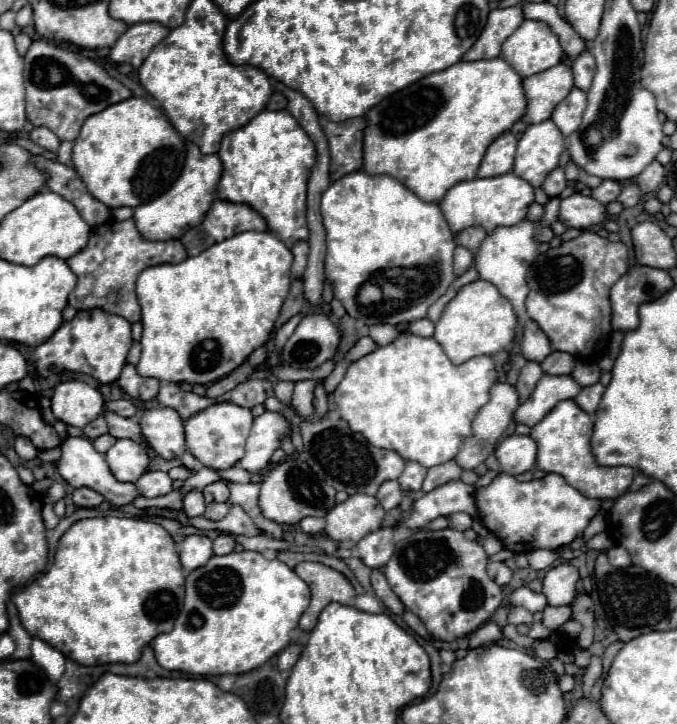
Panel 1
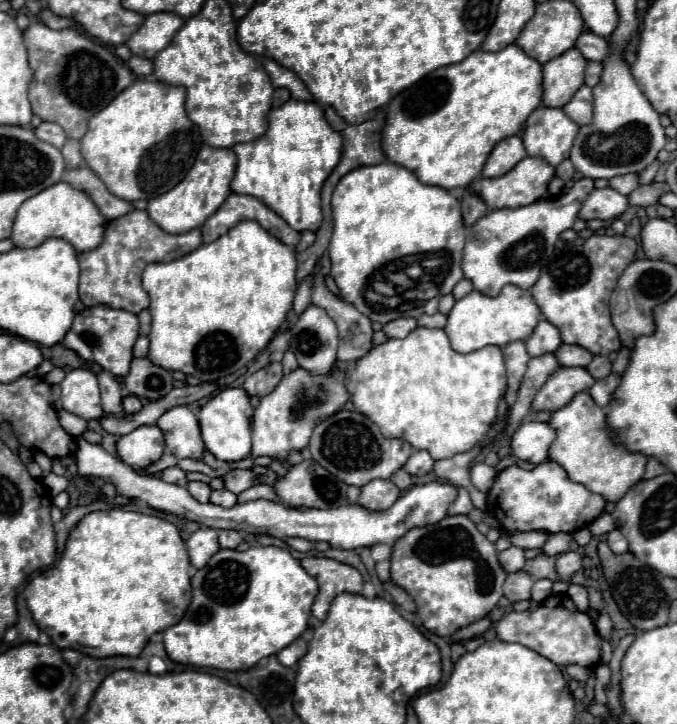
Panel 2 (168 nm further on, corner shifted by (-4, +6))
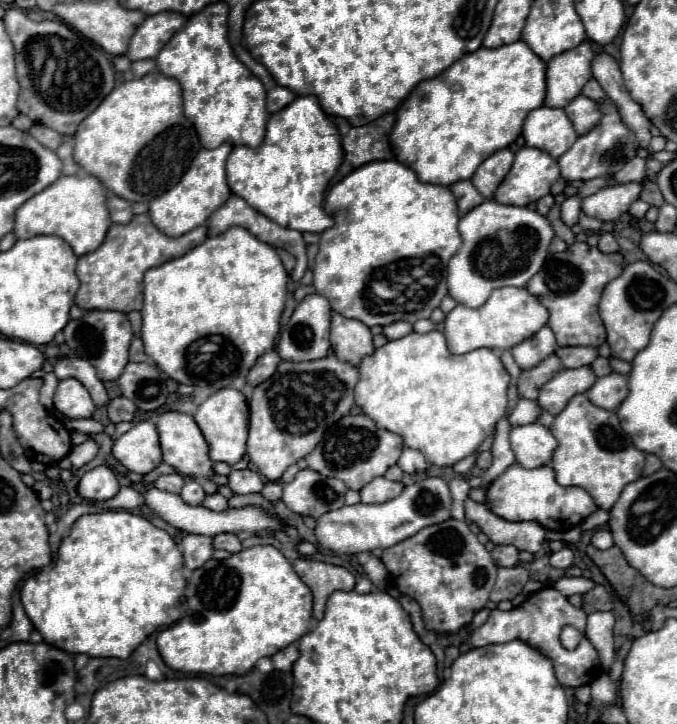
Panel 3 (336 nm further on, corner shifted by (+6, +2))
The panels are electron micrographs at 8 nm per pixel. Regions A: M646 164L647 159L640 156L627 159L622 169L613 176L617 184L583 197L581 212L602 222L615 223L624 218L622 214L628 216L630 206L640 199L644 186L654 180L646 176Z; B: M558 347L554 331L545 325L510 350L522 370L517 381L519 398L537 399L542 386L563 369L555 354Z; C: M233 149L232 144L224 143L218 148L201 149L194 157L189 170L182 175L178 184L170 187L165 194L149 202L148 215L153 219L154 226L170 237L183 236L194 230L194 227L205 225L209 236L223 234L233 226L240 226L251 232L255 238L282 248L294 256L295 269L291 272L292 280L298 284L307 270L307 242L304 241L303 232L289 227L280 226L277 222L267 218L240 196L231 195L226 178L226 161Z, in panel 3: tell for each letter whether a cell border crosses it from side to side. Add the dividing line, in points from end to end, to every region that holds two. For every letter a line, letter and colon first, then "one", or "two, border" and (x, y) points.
A: two, border (647, 177), (640, 181), (628, 181), (617, 184)
B: two, border (554, 353), (548, 355), (536, 365), (522, 370)
C: two, border (230, 194), (207, 218), (205, 225)

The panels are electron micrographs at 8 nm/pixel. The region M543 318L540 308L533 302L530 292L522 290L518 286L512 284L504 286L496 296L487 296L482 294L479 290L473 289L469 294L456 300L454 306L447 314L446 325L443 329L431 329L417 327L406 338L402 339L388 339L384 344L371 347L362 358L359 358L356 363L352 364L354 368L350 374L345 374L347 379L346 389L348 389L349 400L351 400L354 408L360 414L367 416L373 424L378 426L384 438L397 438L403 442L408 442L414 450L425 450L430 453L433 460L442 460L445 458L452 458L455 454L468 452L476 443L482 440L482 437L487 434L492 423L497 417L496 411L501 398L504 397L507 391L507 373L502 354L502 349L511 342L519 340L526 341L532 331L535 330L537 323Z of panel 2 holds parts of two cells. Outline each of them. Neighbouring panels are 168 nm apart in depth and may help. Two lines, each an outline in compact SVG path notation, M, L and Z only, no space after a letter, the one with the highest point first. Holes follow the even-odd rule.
M510 284L493 297L473 289L460 300L456 300L447 314L443 329L454 352L470 354L484 346L493 345L501 349L511 342L526 341L542 318L543 314L533 302L530 292Z
M417 327L406 338L388 339L371 347L351 368L354 370L345 374L346 389L355 410L376 424L384 438L408 442L412 449L430 453L433 460L468 452L480 442L497 417L498 404L507 391L507 373L500 347L489 345L470 354L459 354L450 347L444 329Z

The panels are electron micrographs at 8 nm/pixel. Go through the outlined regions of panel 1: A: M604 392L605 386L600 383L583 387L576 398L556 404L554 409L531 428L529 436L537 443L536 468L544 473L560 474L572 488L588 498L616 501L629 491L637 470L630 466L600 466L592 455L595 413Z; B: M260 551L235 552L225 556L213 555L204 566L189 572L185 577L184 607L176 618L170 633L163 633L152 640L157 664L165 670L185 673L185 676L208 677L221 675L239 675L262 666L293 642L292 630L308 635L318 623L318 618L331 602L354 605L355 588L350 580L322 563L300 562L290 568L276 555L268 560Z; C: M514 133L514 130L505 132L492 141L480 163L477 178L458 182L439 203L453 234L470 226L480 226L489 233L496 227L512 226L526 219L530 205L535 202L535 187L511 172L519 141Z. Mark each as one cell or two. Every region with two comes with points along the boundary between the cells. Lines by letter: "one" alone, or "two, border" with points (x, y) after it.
A: two, border (574, 399), (585, 411), (594, 415)
B: two, border (293, 569), (309, 587), (310, 591), (309, 604), (298, 620), (298, 630)
C: two, border (510, 171), (500, 175), (477, 177)

